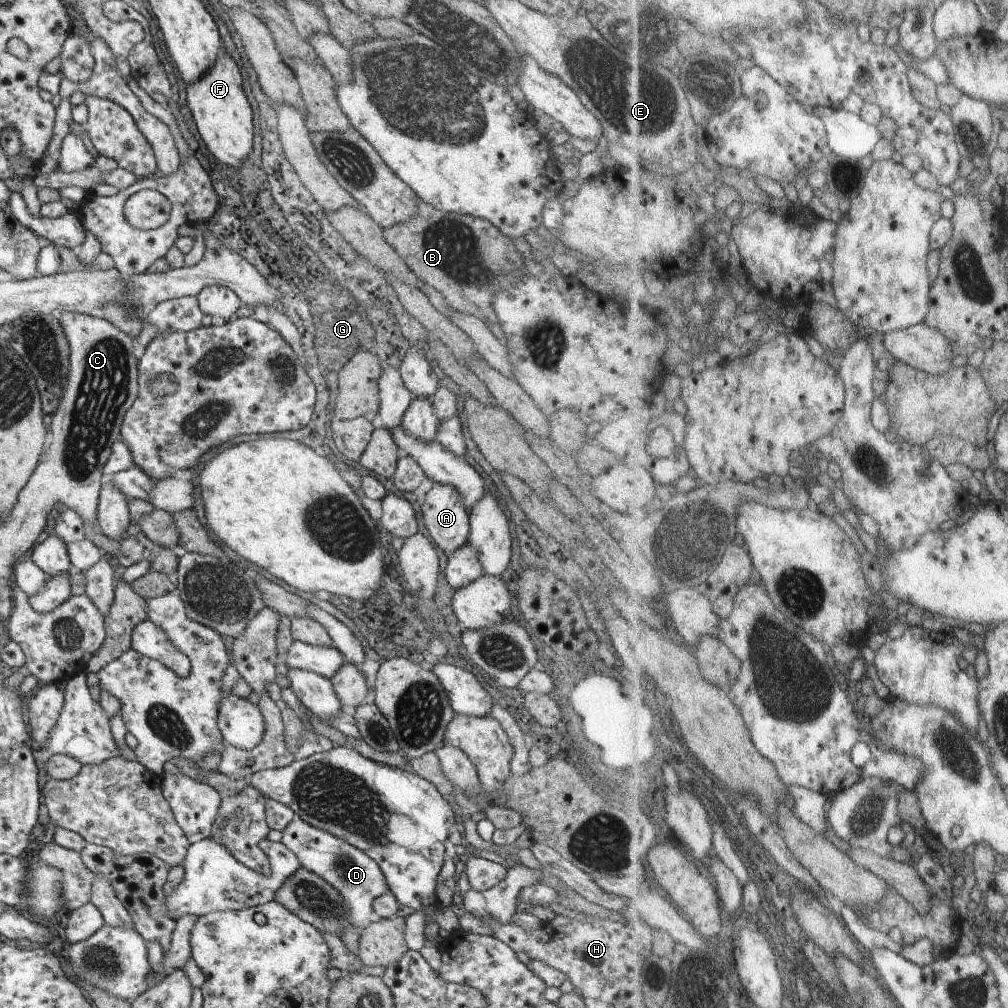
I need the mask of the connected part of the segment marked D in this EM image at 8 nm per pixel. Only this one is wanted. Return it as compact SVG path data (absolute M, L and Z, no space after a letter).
M296 816L283 830L281 843L297 856L300 866L321 876L345 898L348 910L344 916L348 916L351 926L348 929L341 928L338 937L353 953L356 953L361 930L374 919L372 906L374 899L389 890L387 880L378 864L345 840L314 828Z

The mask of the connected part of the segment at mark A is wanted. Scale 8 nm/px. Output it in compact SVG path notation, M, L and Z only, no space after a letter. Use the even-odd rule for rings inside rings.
M434 483L421 506L422 522L437 548L452 554L469 540L469 513L463 496L448 483Z

